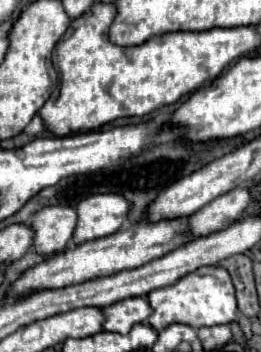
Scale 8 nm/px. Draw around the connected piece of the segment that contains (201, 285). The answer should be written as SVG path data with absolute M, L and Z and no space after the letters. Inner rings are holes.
M202 266L182 276L172 286L152 290L148 294L148 302L154 308L154 314L148 318L148 322L158 332L170 324L188 324L192 328L202 328L202 326L216 326L216 324L230 324L238 320L234 286L230 274L222 266Z

